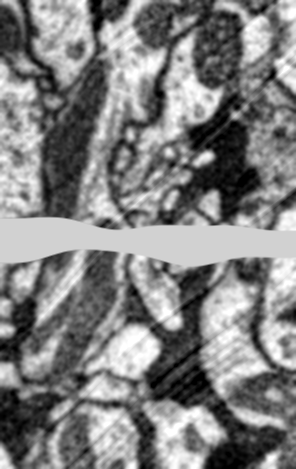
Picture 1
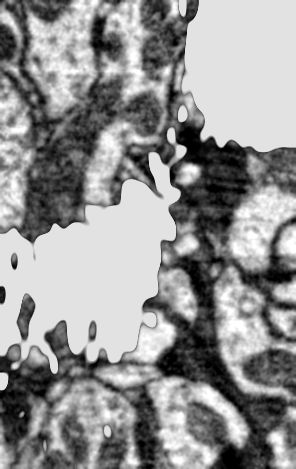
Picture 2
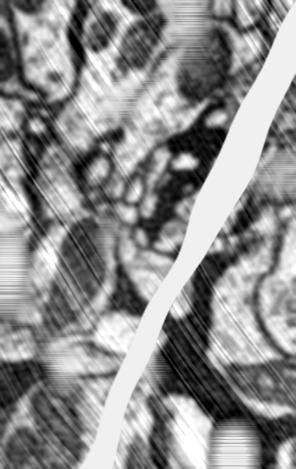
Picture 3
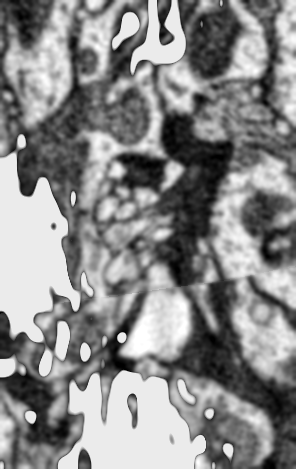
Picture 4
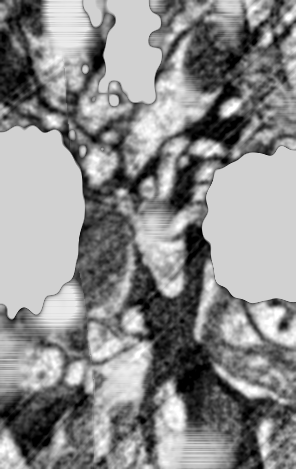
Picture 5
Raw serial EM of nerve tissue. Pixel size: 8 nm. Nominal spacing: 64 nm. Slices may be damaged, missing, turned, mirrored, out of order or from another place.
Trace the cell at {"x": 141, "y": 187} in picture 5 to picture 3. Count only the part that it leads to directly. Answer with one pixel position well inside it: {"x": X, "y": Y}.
{"x": 134, "y": 193}

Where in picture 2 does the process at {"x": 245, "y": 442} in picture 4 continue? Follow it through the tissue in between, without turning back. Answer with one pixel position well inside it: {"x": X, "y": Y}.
{"x": 199, "y": 423}

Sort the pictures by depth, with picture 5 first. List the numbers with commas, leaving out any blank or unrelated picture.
5, 3, 1, 2, 4

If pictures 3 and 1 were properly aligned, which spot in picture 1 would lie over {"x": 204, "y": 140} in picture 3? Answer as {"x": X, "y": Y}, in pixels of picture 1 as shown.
{"x": 225, "y": 135}

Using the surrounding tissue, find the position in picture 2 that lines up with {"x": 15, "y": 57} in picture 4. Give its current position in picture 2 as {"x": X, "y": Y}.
{"x": 34, "y": 54}

